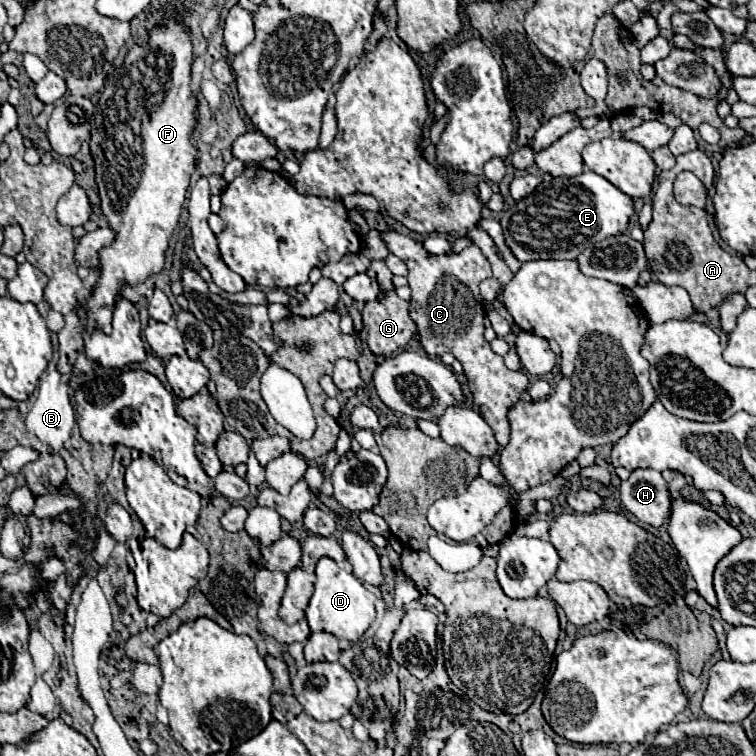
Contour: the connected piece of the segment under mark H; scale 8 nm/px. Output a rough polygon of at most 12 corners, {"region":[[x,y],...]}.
{"region":[[634,470],[620,500],[640,522],[660,528],[670,492],[656,470]]}

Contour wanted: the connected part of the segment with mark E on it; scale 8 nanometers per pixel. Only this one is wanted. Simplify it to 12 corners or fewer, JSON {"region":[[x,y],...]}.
{"region":[[584,170],[506,208],[520,262],[576,260],[634,200]]}

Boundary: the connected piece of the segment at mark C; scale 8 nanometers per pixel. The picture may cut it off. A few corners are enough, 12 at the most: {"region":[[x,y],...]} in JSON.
{"region":[[382,234],[408,266],[410,320],[426,354],[460,360],[500,446],[528,388],[484,340],[478,246],[430,256]]}

